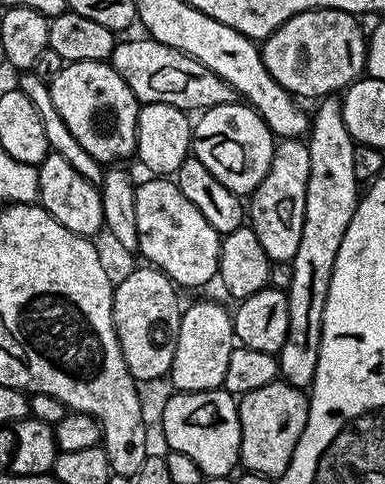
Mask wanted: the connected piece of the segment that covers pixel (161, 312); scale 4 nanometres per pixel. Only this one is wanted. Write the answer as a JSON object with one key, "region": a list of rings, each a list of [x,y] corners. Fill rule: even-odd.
{"region":[[[142,267],[133,269],[113,288],[113,326],[127,369],[136,382],[161,378],[170,373],[173,354],[177,354],[177,334],[183,317],[175,281],[159,268]]]}

